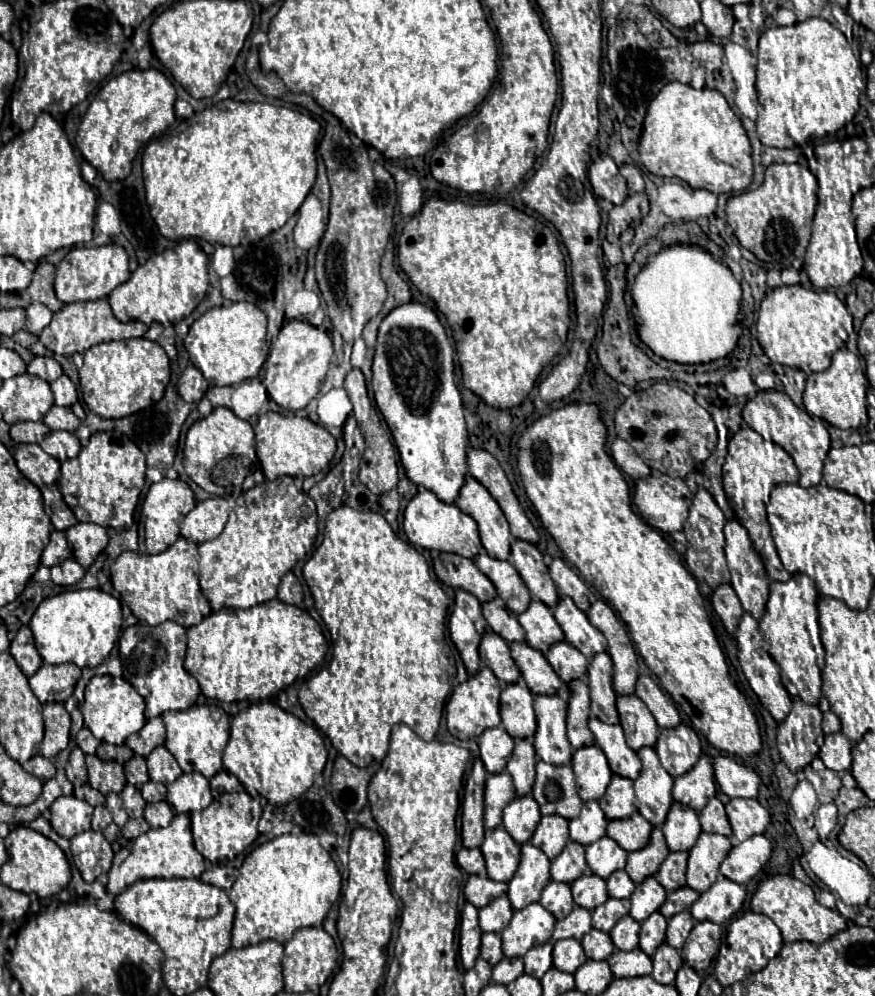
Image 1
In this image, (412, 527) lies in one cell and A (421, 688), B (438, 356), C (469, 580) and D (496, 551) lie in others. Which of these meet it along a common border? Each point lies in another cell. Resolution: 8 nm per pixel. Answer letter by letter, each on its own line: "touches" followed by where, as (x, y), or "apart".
A: touches (410, 542)
B: touches (436, 496)
C: touches (455, 553)
D: touches (474, 521)

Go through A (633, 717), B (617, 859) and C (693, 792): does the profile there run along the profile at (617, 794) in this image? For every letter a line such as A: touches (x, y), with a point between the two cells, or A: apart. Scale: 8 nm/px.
A: apart
B: apart
C: apart

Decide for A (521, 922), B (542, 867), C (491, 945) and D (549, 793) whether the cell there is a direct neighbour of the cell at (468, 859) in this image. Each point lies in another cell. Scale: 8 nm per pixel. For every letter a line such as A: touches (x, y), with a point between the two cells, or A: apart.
A: apart
B: apart
C: apart
D: apart

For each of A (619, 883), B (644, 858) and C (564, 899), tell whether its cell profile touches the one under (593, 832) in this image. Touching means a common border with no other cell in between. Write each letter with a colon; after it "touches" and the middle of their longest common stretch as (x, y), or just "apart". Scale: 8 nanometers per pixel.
A: apart
B: apart
C: apart

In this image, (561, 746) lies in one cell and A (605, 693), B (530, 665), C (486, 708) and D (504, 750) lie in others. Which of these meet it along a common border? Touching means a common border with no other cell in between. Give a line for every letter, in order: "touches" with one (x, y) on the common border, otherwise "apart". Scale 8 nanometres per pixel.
A: apart
B: touches (547, 695)
C: apart
D: apart

